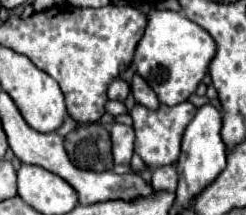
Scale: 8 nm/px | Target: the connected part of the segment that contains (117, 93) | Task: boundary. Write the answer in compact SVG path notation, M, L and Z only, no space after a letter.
M114 79L108 87L108 99L110 101L124 101L128 97L128 93L130 93L130 85L122 79Z

